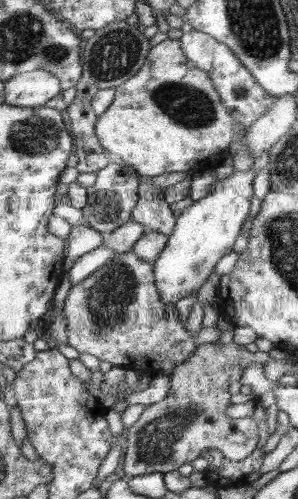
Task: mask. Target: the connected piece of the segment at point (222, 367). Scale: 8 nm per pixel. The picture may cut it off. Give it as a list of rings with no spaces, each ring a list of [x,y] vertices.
[[[234,340],[226,345],[202,344],[187,362],[175,368],[170,376],[172,389],[165,400],[145,409],[141,418],[124,432],[127,438],[120,472],[131,477],[179,470],[183,464],[197,460],[206,450],[217,449],[232,461],[245,460],[261,445],[258,422],[252,416],[236,419],[230,416],[229,386],[240,382],[252,362],[267,362],[269,352],[249,352]]]

